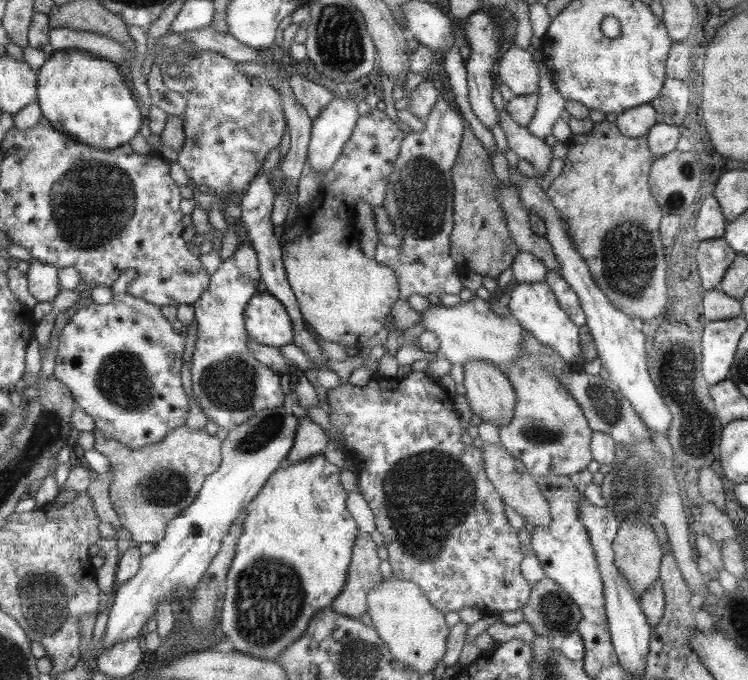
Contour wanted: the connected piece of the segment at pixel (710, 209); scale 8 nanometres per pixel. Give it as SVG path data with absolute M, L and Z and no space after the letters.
M714 194L705 195L698 212L694 213L696 215L694 233L700 241L725 237L728 223Z

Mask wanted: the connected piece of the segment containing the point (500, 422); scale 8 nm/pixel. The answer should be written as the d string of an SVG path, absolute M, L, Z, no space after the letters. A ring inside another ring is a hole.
M466 362L463 367L465 397L474 415L479 416L482 420L491 421L498 429L500 426L508 426L518 401L517 392L514 391L508 376L500 372L500 369L494 364L488 364L488 362Z

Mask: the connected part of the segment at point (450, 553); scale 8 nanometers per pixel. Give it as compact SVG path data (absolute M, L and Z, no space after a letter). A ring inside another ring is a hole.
M412 371L406 378L391 379L376 378L368 382L366 386L354 386L352 384L342 384L333 388L328 393L328 401L331 412L329 415L330 425L340 433L346 454L353 460L355 473L357 474L357 482L359 484L360 494L368 507L375 516L375 523L378 532L383 536L383 542L388 550L389 563L393 570L393 576L399 579L408 579L410 582L417 583L419 587L429 597L429 601L443 613L460 612L462 608L472 608L479 615L494 616L500 615L502 612L514 612L518 608L522 608L528 601L530 596L530 584L521 573L521 560L523 552L521 551L521 542L517 535L517 530L510 526L506 514L504 514L504 504L500 494L492 488L492 484L488 482L488 476L485 474L485 462L482 462L482 450L477 445L474 448L466 446L460 436L462 436L462 424L460 424L460 416L454 408L452 398L448 396L446 390L442 390L436 382L428 380L424 376L424 372Z

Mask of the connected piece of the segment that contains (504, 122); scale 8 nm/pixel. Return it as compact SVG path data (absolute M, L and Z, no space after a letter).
M505 109L500 112L499 118L509 148L519 158L528 160L532 168L535 168L538 178L542 180L553 159L551 148L542 139L532 136L526 127L516 124Z

